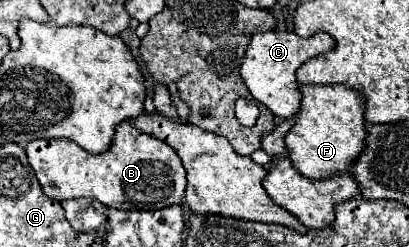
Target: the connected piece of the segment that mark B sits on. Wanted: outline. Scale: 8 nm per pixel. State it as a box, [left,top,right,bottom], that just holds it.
[28,122,186,210]

